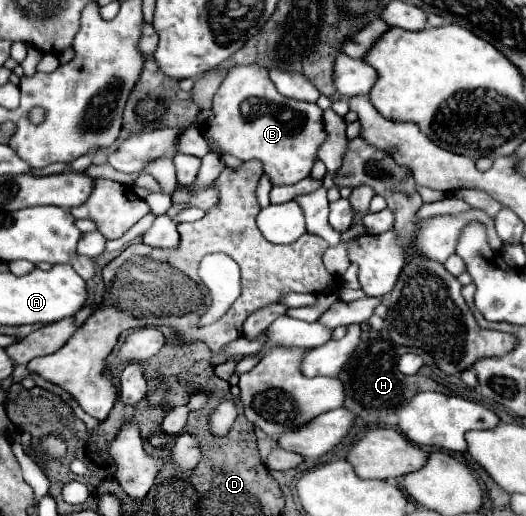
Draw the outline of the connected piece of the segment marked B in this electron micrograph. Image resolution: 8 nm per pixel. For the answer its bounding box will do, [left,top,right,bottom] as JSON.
[203,65,325,185]

